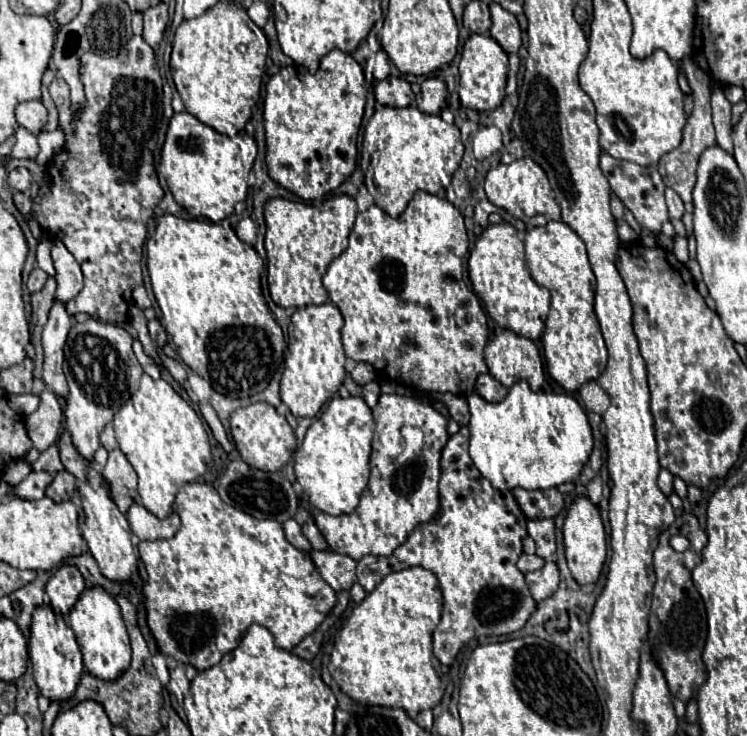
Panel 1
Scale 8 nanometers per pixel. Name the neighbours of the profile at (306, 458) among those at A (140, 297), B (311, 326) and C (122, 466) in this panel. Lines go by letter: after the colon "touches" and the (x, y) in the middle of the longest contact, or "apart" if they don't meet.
A: apart
B: touches (324, 406)
C: apart

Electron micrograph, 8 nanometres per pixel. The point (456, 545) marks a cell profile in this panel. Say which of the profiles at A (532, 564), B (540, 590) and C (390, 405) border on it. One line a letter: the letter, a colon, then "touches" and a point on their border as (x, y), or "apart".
A: touches (517, 566)
B: touches (529, 590)
C: touches (420, 523)

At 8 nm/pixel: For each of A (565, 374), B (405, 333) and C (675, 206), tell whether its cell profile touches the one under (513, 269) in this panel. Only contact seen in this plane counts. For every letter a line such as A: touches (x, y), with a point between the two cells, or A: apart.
A: touches (538, 284)
B: touches (481, 302)
C: apart

